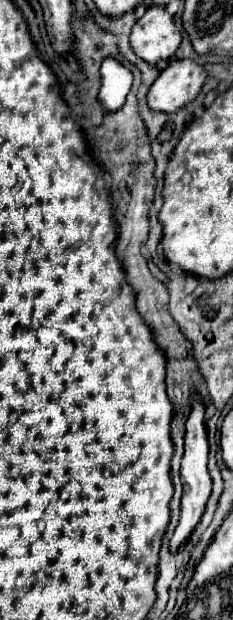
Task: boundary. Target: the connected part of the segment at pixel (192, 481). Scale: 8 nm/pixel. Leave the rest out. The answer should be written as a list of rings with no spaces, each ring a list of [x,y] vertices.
[[[195,397],[195,405],[191,407],[191,417],[187,419],[187,433],[185,433],[185,455],[181,461],[181,483],[183,483],[183,497],[181,497],[181,519],[179,525],[169,541],[169,551],[177,553],[187,539],[191,537],[191,533],[195,531],[197,523],[203,517],[205,511],[205,503],[211,495],[211,477],[207,471],[207,457],[209,457],[209,443],[207,443],[207,431],[203,425],[203,415],[205,415],[205,405],[201,403],[199,397]]]

